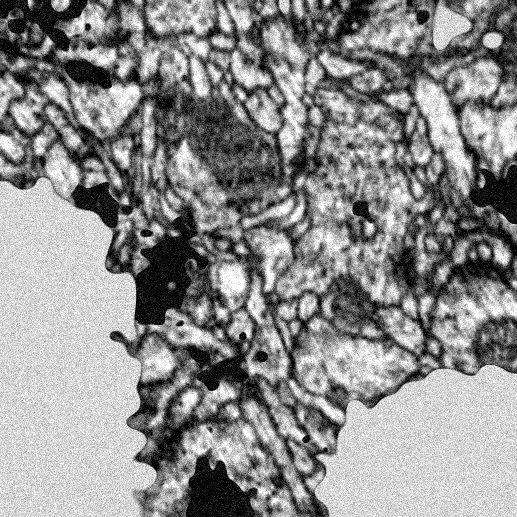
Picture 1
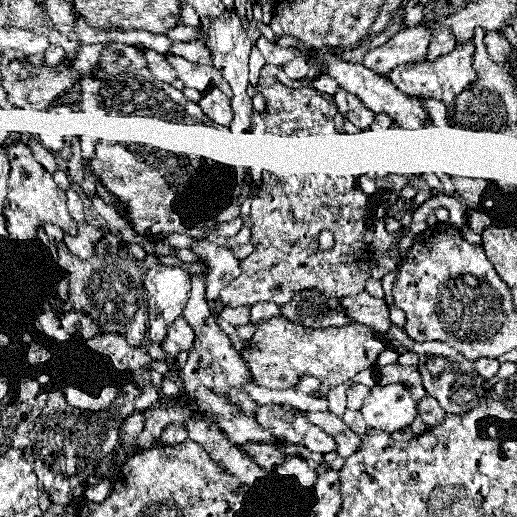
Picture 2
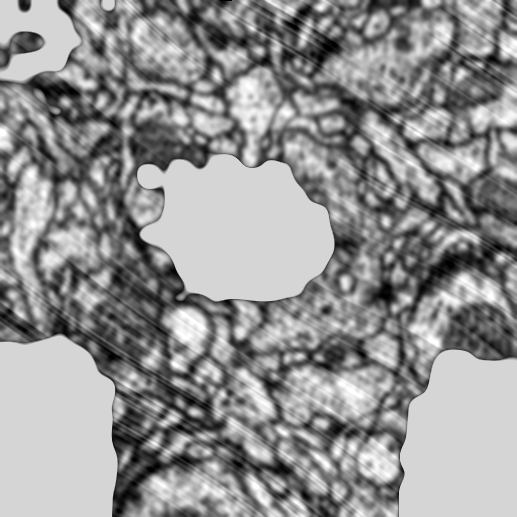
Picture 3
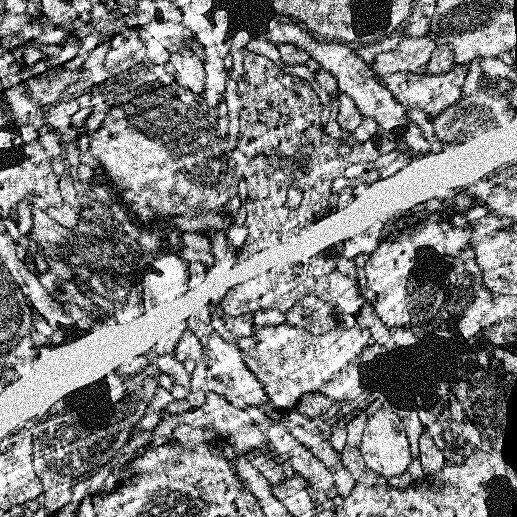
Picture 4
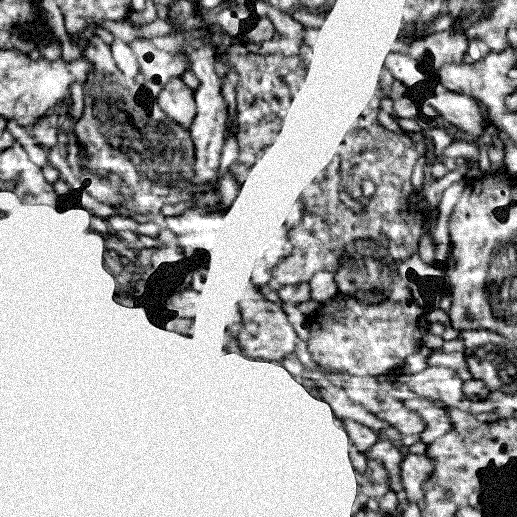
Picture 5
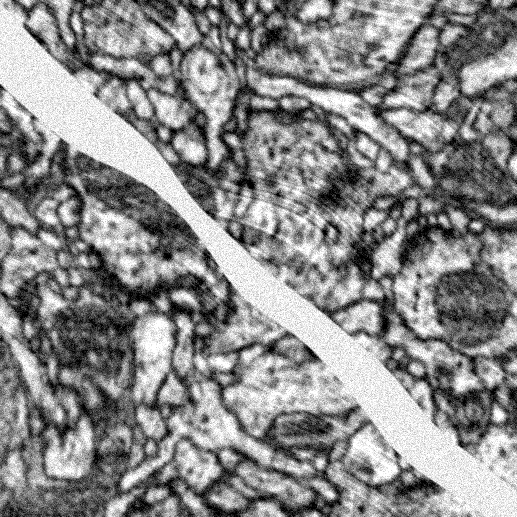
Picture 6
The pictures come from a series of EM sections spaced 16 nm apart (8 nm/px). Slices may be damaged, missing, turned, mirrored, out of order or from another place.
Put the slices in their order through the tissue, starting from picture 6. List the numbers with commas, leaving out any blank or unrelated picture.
6, 4, 3, 2, 1, 5

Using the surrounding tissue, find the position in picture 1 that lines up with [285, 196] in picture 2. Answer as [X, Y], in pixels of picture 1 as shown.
[337, 173]

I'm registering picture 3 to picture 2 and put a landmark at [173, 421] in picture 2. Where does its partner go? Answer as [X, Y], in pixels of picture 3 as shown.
[198, 440]

